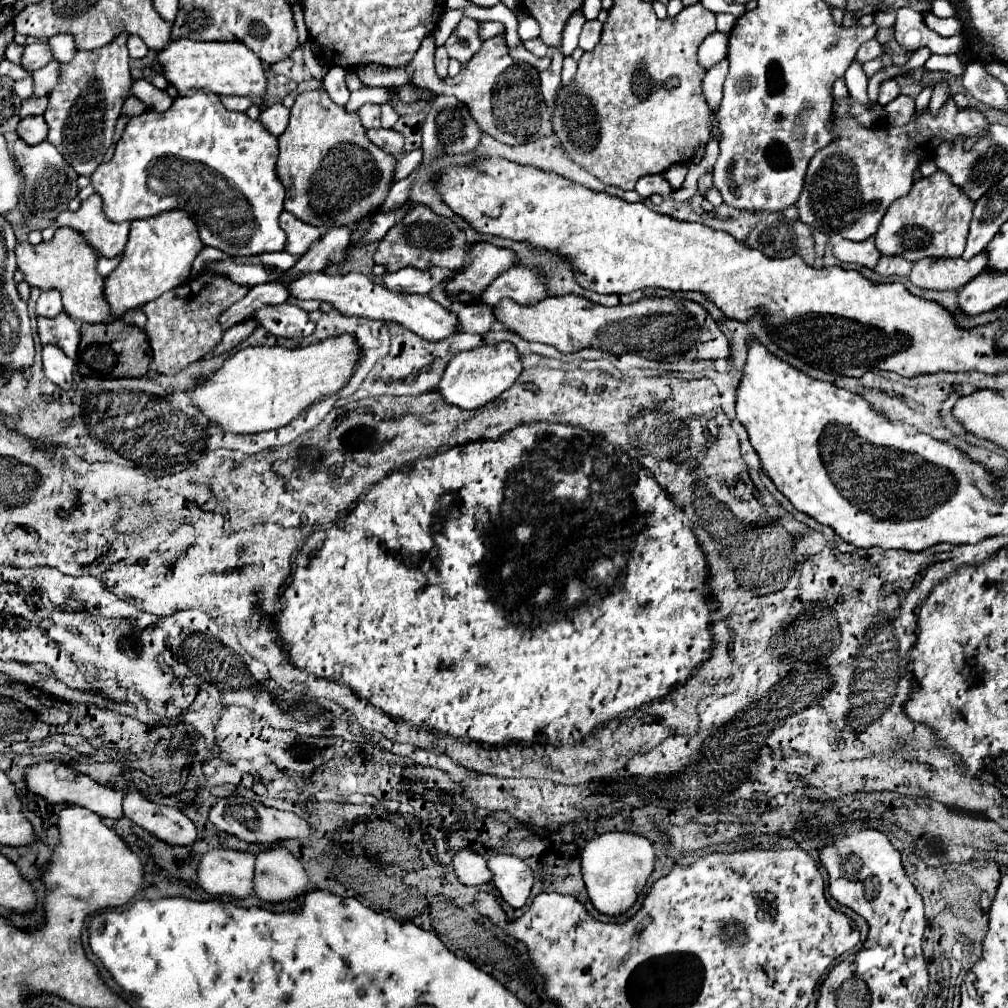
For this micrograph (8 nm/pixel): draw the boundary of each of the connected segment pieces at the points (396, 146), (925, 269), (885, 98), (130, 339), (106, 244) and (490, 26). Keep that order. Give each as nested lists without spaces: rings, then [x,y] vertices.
[[[379,128],[379,130],[367,130],[367,138],[381,150],[397,156],[403,152],[403,136],[397,134],[395,130],[385,130],[385,128]]]
[[[981,252],[971,260],[963,258],[923,258],[913,264],[913,270],[909,274],[911,284],[915,284],[921,290],[959,290],[963,288],[971,278],[981,274],[987,266],[987,254]]]
[[[885,80],[881,84],[881,90],[879,90],[879,104],[881,106],[887,106],[893,98],[899,96],[899,86],[895,80]]]
[[[113,320],[109,324],[83,324],[79,344],[79,368],[85,376],[101,378],[139,378],[147,374],[151,362],[151,346],[145,330],[125,320]]]
[[[99,194],[89,196],[87,200],[81,202],[81,208],[77,212],[61,212],[49,228],[43,230],[43,240],[53,238],[55,228],[69,226],[75,232],[83,236],[83,240],[97,250],[99,256],[105,258],[115,258],[123,254],[123,248],[127,244],[129,236],[129,224],[115,224],[109,222],[107,216],[103,214],[103,202]]]
[[[479,22],[479,36],[489,40],[497,34],[503,34],[503,24],[501,22]]]

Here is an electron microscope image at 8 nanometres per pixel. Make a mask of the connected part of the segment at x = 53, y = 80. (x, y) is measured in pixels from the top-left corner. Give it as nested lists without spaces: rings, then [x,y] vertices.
[[[49,62],[45,68],[37,70],[33,74],[35,78],[35,92],[33,96],[47,96],[53,86],[57,84],[57,78],[59,78],[59,62]]]

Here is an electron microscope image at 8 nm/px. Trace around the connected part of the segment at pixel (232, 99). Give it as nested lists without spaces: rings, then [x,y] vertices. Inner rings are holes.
[[[221,96],[221,102],[227,110],[235,110],[235,112],[245,112],[253,104],[251,98],[239,98],[239,96]]]

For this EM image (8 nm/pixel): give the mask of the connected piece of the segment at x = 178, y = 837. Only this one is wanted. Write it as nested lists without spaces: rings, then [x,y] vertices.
[[[129,788],[125,794],[123,812],[137,826],[167,844],[191,846],[197,840],[197,828],[183,812],[173,806],[159,806],[135,788]]]

